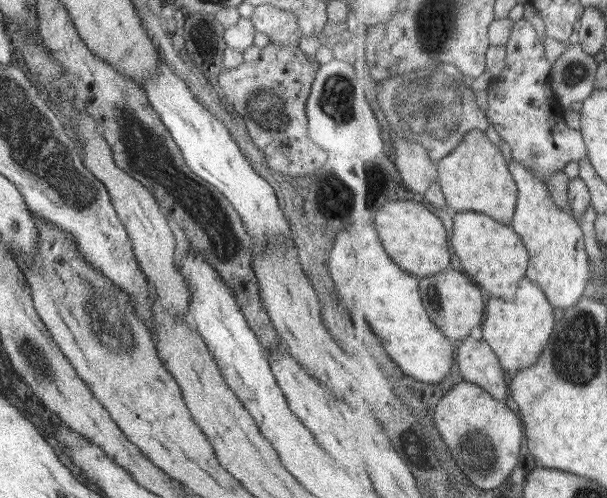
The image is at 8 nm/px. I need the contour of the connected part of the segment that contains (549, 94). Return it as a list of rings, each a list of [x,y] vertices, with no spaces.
[[[522,18],[515,24],[515,32],[508,43],[509,60],[506,69],[499,78],[492,80],[488,94],[490,106],[488,113],[497,128],[500,136],[511,145],[512,157],[521,160],[523,164],[535,171],[541,180],[547,182],[546,177],[559,171],[564,171],[571,161],[580,161],[589,158],[589,146],[583,131],[577,131],[567,125],[565,111],[567,106],[558,98],[554,89],[555,66],[547,57],[547,45],[539,29],[529,21]]]

